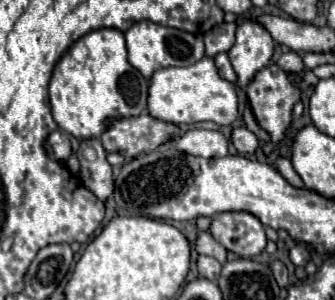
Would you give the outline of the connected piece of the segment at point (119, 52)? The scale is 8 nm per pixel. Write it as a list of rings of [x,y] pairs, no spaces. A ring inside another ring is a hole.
[[[94,29],[74,41],[54,65],[50,79],[50,105],[58,127],[78,139],[98,137],[110,117],[132,117],[146,111],[148,81],[128,63],[124,33]]]

